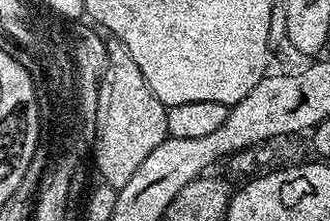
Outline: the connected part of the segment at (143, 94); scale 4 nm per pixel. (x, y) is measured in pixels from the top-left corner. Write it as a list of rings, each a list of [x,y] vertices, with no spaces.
[[[118,40],[107,43],[111,47],[111,66],[101,76],[97,96],[96,132],[93,145],[93,166],[100,179],[116,188],[129,184],[133,172],[141,168],[145,156],[168,137],[167,107],[149,88],[137,60],[129,56],[129,48]]]

